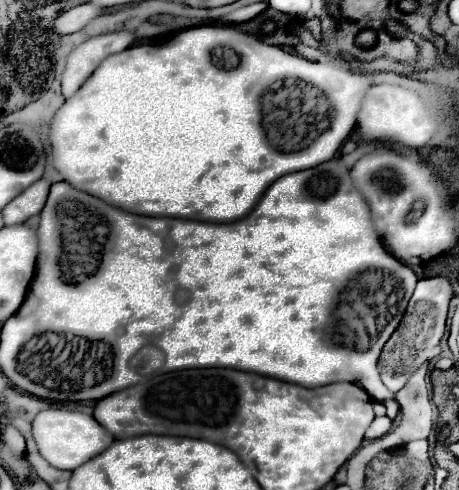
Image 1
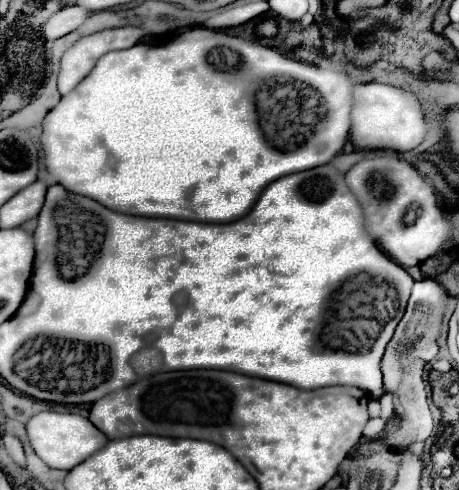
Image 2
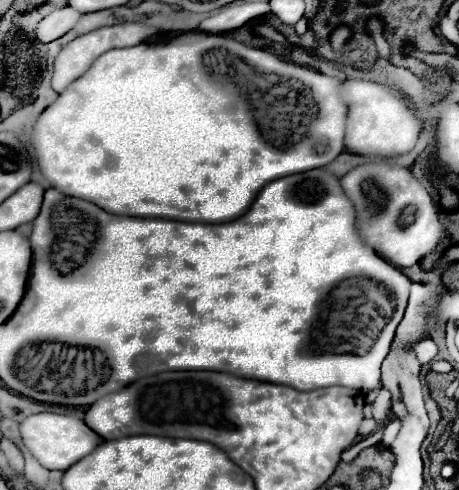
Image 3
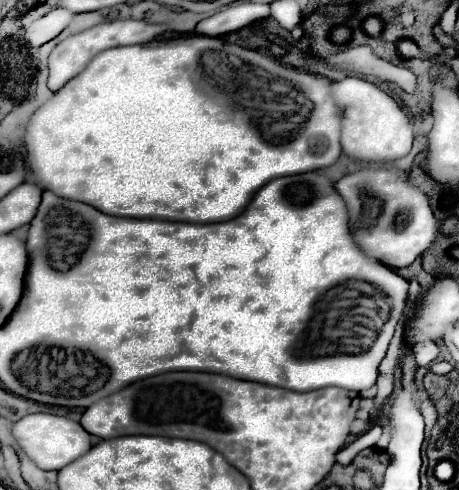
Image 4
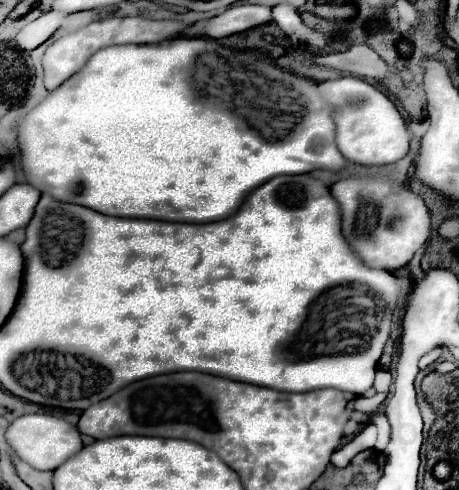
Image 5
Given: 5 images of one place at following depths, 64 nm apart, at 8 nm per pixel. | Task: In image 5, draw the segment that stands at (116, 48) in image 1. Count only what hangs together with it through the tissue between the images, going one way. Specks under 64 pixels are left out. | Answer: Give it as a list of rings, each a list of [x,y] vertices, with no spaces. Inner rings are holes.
[[[128,16],[128,18],[104,18],[98,22],[92,22],[76,32],[70,32],[62,38],[58,38],[54,44],[50,44],[42,56],[42,68],[44,68],[44,86],[48,90],[58,88],[64,80],[68,80],[72,74],[76,74],[92,56],[92,52],[98,52],[100,48],[108,44],[154,44],[168,38],[176,38],[184,32],[184,24],[178,20],[148,20],[142,16]]]

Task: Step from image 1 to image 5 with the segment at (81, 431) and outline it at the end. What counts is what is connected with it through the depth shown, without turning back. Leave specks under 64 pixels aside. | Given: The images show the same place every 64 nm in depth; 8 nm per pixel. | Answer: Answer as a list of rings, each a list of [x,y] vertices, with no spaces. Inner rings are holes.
[[[24,414],[6,428],[4,436],[14,454],[36,470],[56,470],[68,456],[74,456],[82,448],[78,428],[52,414]]]

